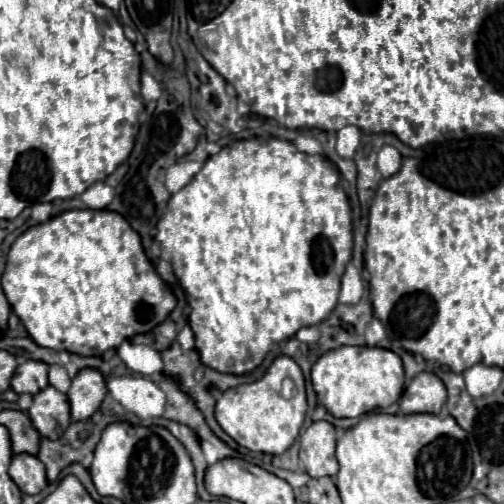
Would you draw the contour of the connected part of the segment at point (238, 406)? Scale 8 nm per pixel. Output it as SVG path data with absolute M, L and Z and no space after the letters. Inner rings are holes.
M278 356L260 380L252 384L240 384L224 392L216 402L214 414L220 428L230 438L234 438L240 446L264 454L286 452L296 440L296 436L300 434L300 428L304 424L304 414L306 414L306 392L304 392L304 376L300 366L290 356ZM284 378L292 378L298 388L298 394L290 400L282 398L280 394Z

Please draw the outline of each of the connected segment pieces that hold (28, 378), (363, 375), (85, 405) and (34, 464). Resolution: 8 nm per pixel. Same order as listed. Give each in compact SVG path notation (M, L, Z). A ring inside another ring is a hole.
M24 360L12 378L12 390L16 394L36 394L48 386L48 364L36 360Z
M340 346L326 352L312 366L312 386L322 404L334 418L358 418L372 410L394 404L404 388L402 360L382 348L370 346Z
M92 368L82 370L72 380L72 386L68 390L72 420L74 422L88 420L98 410L104 396L106 396L106 380L104 380L104 376L98 370L92 370Z
M28 454L12 456L10 478L16 482L16 486L24 494L38 494L48 484L44 464L40 464L40 460L36 456L28 456Z

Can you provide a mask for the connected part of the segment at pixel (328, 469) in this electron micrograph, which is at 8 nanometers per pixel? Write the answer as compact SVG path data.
M314 422L300 438L300 464L302 470L312 478L336 476L338 460L334 456L336 448L336 428L328 422Z

